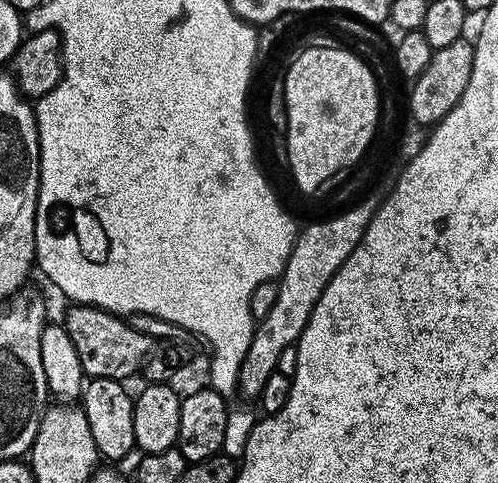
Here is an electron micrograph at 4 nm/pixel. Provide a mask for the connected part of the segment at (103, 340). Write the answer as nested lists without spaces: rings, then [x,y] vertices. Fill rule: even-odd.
[[[78,304],[70,307],[70,312],[63,319],[63,325],[74,343],[75,351],[82,363],[84,375],[89,378],[111,378],[122,382],[128,381],[128,376],[133,376],[142,371],[145,361],[149,359],[150,352],[155,347],[155,341],[147,334],[139,334],[139,330],[132,328],[128,319],[112,312],[104,312],[102,308],[92,308],[89,304]]]

